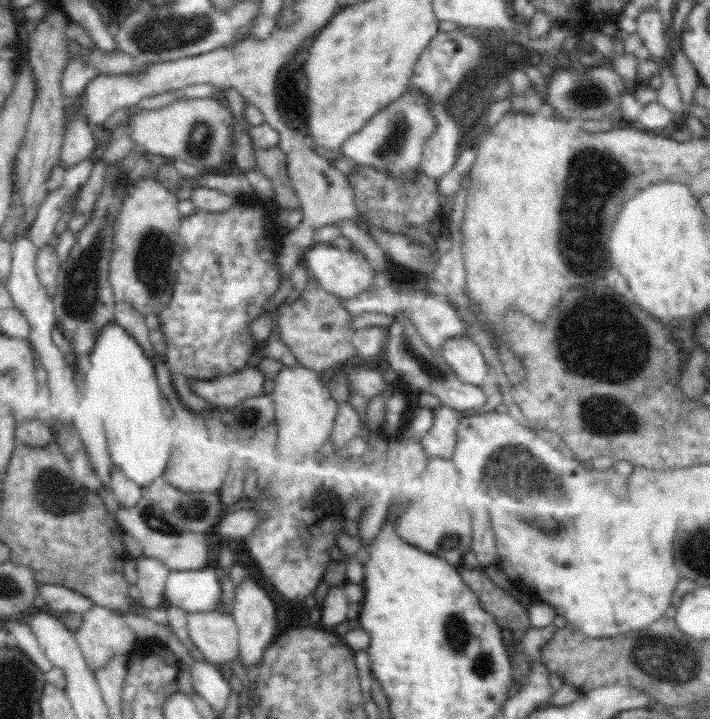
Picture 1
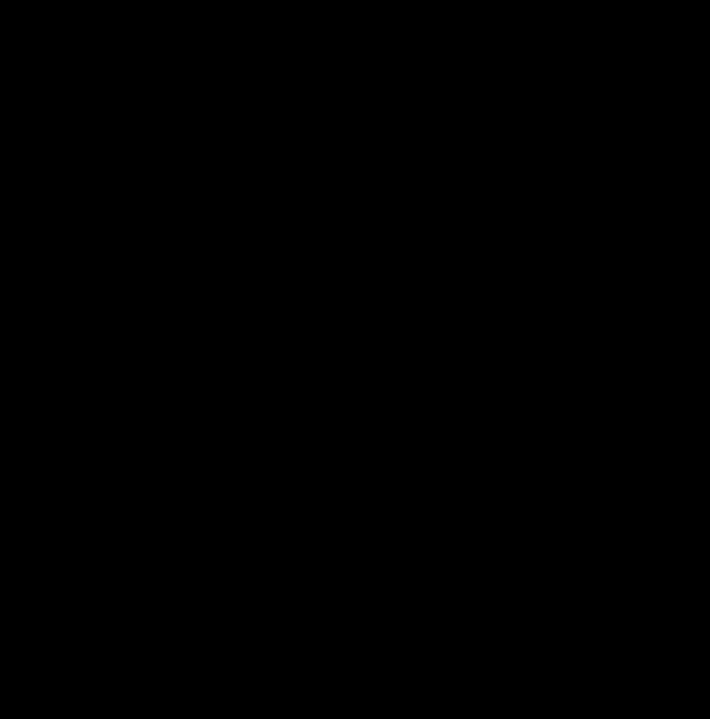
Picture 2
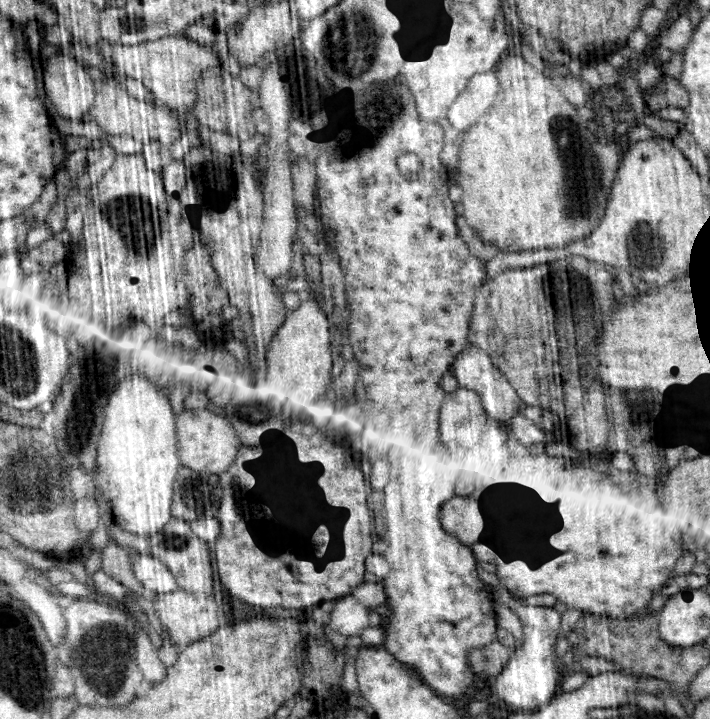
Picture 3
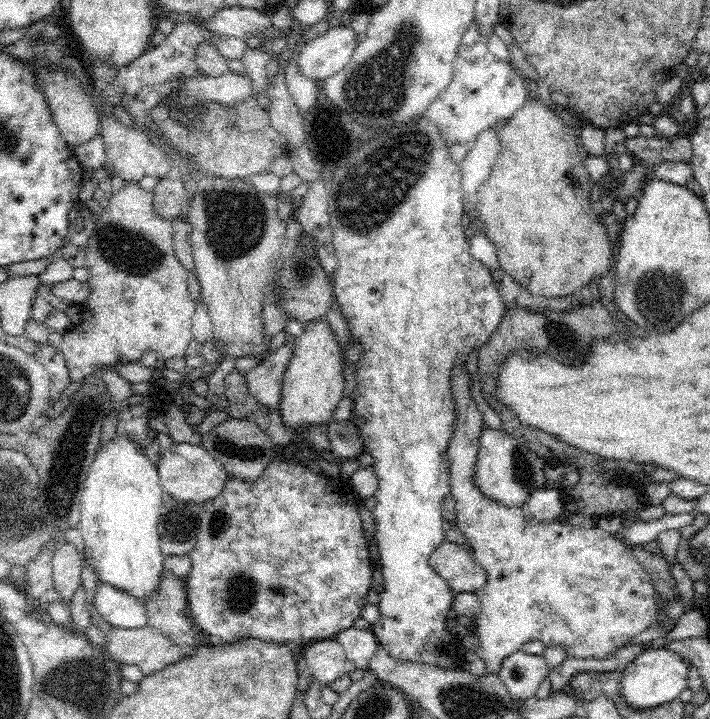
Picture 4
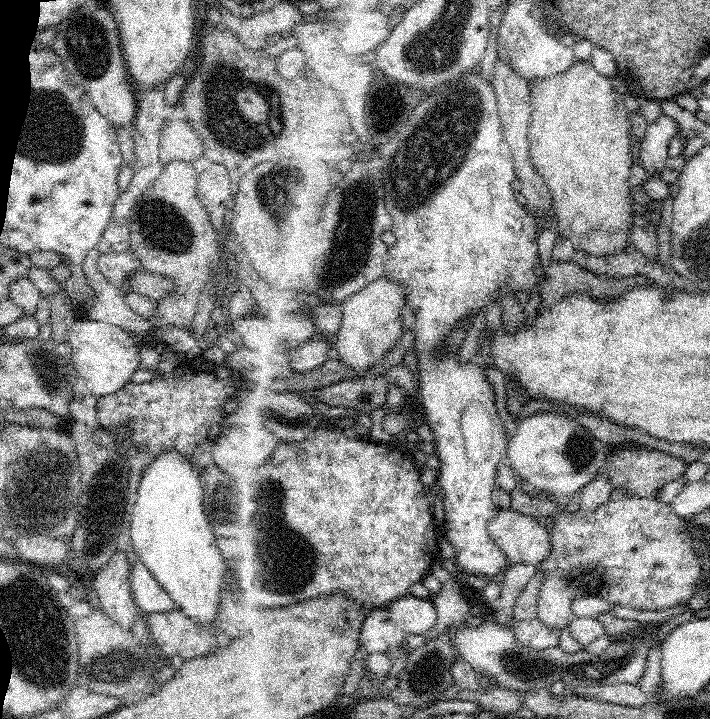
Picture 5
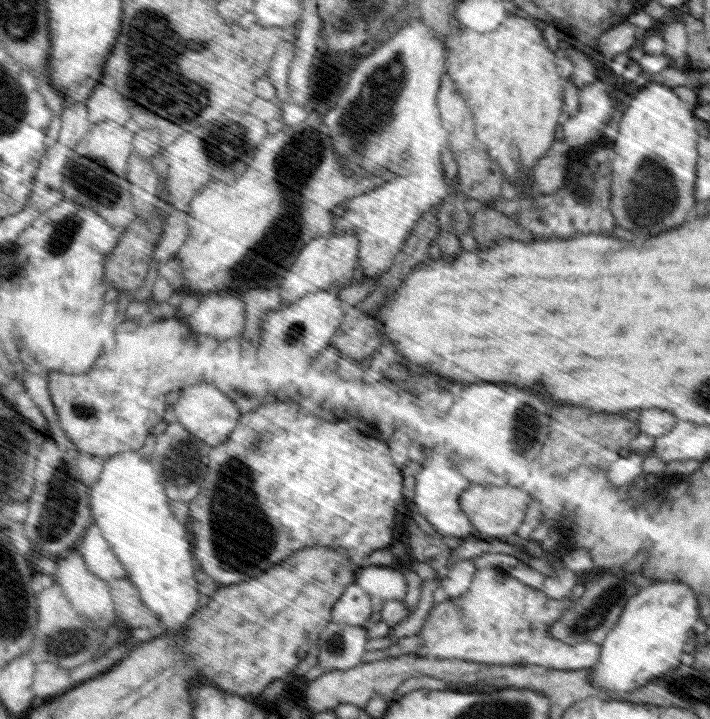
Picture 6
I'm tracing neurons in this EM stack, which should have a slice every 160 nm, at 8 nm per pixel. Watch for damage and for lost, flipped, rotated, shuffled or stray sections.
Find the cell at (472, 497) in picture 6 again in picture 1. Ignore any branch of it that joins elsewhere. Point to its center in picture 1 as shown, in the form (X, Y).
(435, 525)

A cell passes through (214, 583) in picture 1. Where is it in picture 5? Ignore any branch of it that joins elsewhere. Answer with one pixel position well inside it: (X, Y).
(152, 598)

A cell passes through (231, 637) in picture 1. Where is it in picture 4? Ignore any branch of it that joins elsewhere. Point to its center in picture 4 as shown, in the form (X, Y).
(148, 648)

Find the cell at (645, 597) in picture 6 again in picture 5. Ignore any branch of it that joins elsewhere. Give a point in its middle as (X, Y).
(695, 651)

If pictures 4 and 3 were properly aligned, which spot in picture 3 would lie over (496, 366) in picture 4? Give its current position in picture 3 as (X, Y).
(487, 307)

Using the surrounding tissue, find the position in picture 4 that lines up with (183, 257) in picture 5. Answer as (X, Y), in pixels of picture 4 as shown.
(134, 268)

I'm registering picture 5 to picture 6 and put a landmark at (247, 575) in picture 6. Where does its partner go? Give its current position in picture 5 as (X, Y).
(282, 593)

